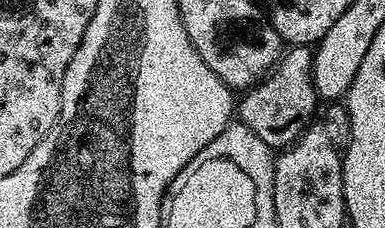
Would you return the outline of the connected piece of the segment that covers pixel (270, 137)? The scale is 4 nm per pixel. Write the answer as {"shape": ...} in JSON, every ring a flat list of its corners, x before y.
{"shape":[[292,45,283,52,278,58,278,64,258,82,257,85,245,90,241,94,240,100,236,105,236,117,243,125,256,135,260,135,260,139,264,139,264,143,270,146,271,150,281,151,286,146,291,145,298,136,305,131,306,126,311,124,314,108,320,104,320,98,314,89,314,76,312,75,312,67,314,66,314,49,308,45]]}

